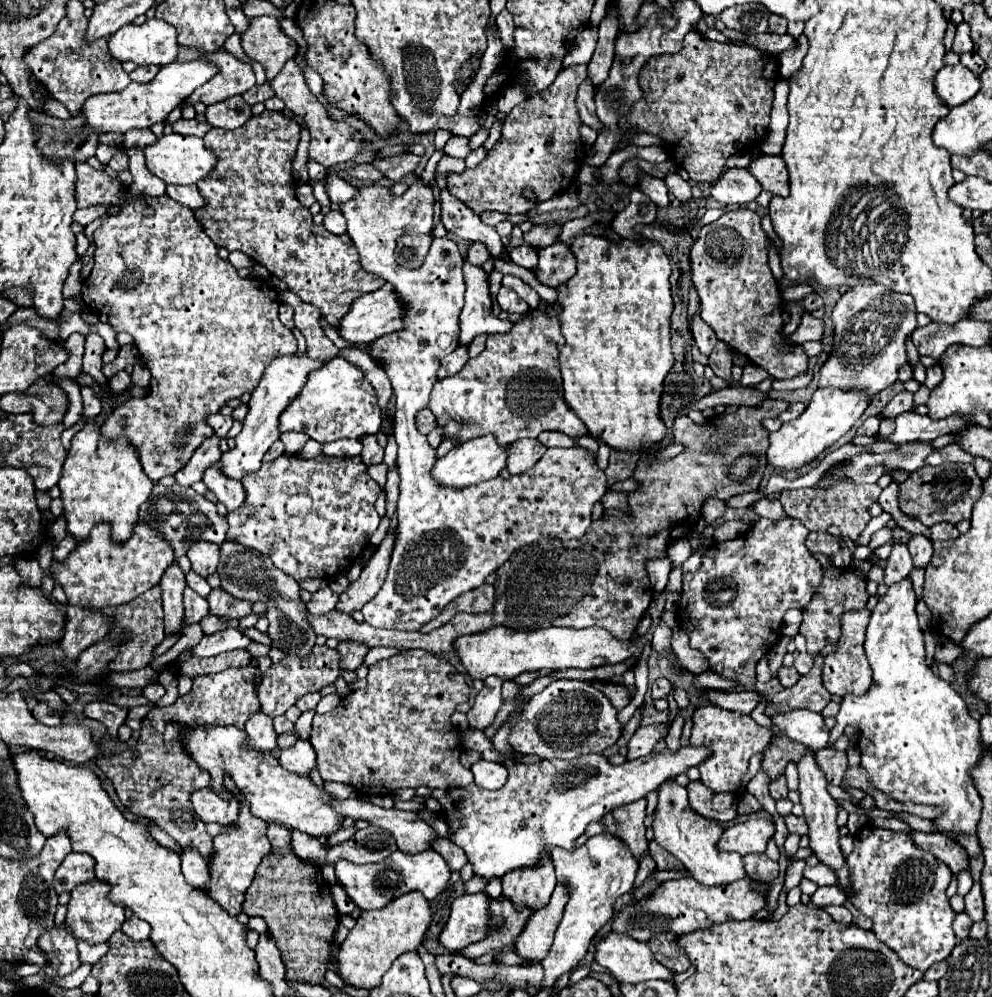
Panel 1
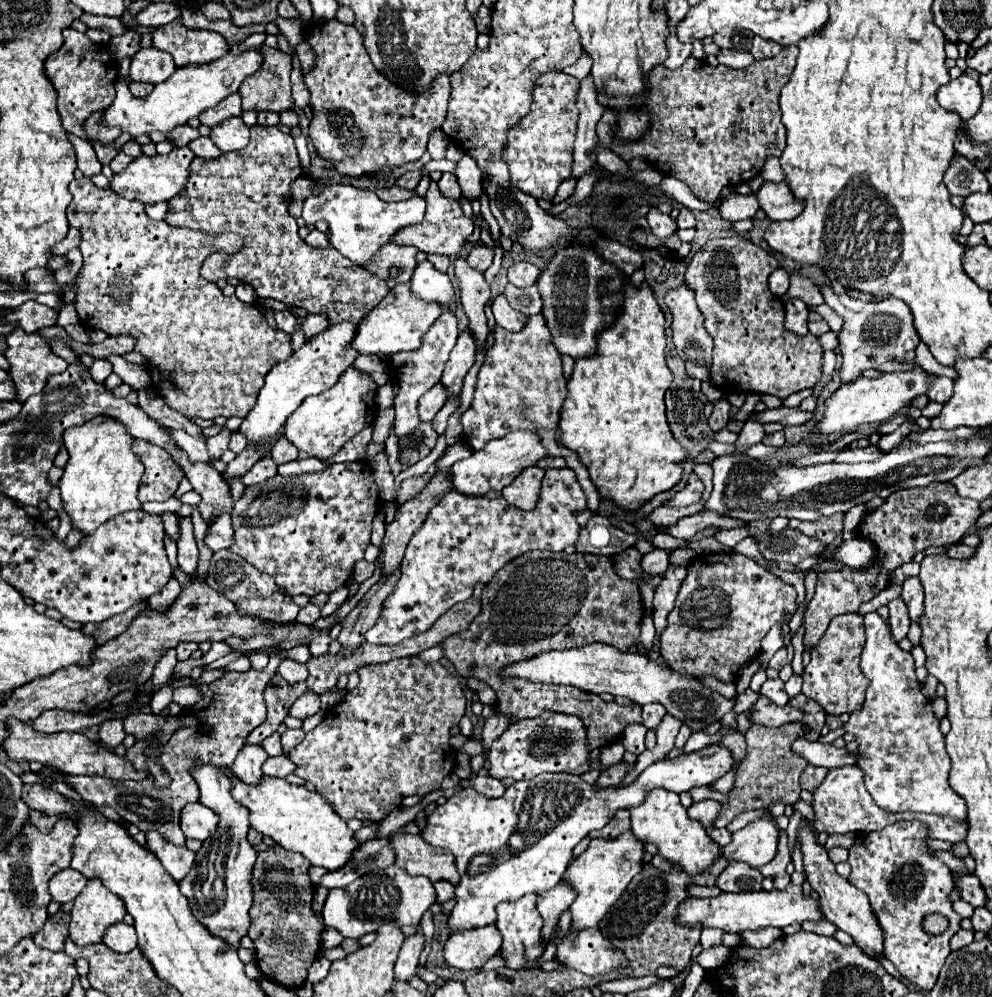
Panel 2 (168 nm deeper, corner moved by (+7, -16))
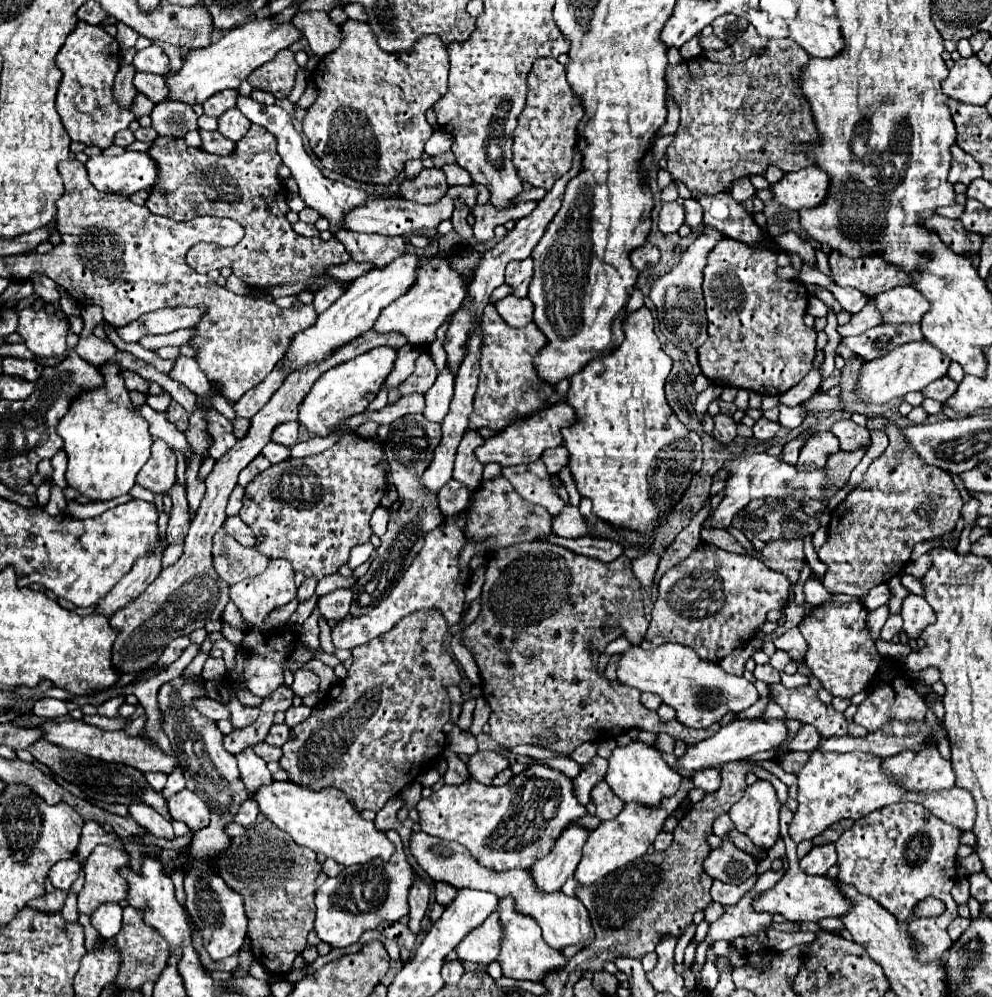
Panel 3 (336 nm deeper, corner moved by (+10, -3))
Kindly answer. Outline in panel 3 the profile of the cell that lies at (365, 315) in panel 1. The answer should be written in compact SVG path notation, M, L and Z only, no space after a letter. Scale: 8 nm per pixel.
M439 255L419 257L419 269L415 275L415 283L405 295L401 295L397 301L393 301L381 311L373 329L377 333L401 333L413 345L433 343L437 329L441 327L447 315L459 309L465 293L467 293L467 283L447 265L443 257Z

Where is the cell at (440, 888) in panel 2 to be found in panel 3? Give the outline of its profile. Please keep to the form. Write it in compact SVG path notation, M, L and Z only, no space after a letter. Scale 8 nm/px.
M437 881L435 883L435 895L437 895L437 903L441 903L441 905L447 905L447 903L451 903L451 899L455 897L455 887L451 887L449 883L445 883L445 881Z

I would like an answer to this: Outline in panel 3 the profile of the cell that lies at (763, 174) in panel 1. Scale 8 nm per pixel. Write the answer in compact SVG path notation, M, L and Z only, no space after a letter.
M805 167L801 171L785 173L783 179L771 187L773 199L793 211L803 207L815 207L827 193L827 173L817 167Z

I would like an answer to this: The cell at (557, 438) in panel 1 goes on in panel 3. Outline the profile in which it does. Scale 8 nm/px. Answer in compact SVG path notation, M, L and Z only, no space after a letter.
M559 445L559 447L555 447L555 449L543 451L541 461L545 463L547 471L553 475L553 473L559 473L559 469L569 461L569 453L567 453L567 449L565 449L563 445Z

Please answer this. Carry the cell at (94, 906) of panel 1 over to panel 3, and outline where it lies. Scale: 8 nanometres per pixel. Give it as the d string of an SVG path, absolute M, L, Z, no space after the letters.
M97 845L83 863L85 885L79 893L79 913L91 915L103 903L123 901L127 895L127 883L117 873L119 867L129 865L125 851Z

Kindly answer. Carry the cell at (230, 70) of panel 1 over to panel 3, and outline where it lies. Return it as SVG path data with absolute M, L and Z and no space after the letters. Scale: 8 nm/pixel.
M237 89L219 91L219 93L211 95L211 99L207 99L207 101L203 103L203 111L205 111L207 117L221 117L227 109L235 107L237 97L239 97L239 91L237 91Z

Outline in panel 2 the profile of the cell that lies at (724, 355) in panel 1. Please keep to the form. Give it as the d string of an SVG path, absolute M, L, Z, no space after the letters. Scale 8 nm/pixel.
M718 400L718 402L714 402L714 412L712 412L712 416L708 418L708 426L710 426L710 430L712 432L720 432L720 430L724 430L726 428L726 424L728 424L728 410L730 410L730 404L726 402L726 400Z

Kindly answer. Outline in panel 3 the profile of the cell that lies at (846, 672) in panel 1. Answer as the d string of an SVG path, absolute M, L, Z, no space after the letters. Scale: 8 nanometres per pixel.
M825 603L799 625L799 631L807 641L805 665L833 697L851 699L871 685L871 679L879 669L881 655L869 633L863 603Z

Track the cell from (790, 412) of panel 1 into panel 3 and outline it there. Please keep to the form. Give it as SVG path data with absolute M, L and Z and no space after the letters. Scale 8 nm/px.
M761 417L761 419L753 425L753 435L755 435L755 439L759 439L759 441L767 441L767 439L773 439L779 429L781 429L779 423L773 423L773 421Z

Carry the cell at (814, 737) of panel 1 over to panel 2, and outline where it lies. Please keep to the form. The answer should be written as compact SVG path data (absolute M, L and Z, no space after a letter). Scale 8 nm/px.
M796 740L792 744L792 748L794 748L796 754L804 756L808 760L808 764L812 764L812 766L824 766L828 770L858 762L858 754L856 752L848 752L846 748L834 748L832 744Z

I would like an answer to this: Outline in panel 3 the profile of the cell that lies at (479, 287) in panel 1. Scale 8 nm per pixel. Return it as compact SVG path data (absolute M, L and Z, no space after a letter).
M443 367L437 375L437 381L433 383L433 387L425 393L425 411L423 415L429 421L441 423L449 411L451 399L453 399L453 389L455 389L455 375L451 371L451 367Z

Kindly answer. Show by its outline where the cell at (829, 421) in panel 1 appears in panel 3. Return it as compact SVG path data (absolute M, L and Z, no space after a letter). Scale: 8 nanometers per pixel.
M921 339L915 343L905 343L903 347L895 347L895 351L879 357L879 359L865 361L859 369L859 379L857 379L857 387L853 389L853 395L859 403L865 403L865 405L869 405L869 403L885 405L891 399L905 397L909 391L921 391L935 379L947 375L949 363L951 361L947 359L947 355L943 355L939 349L935 349L931 343L927 343L927 339Z

